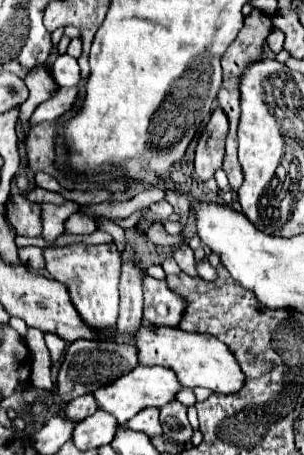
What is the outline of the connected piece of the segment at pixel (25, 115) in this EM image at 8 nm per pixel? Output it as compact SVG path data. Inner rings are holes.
M36 68L36 70L32 72L32 76L26 80L26 86L28 86L28 90L30 90L30 96L28 96L28 100L20 106L20 120L22 120L22 124L24 124L24 132L28 134L28 118L30 118L30 114L34 112L34 108L36 108L38 104L42 104L46 98L52 96L52 90L56 88L56 84L54 84L54 80L50 78L50 74L46 72L46 68Z

